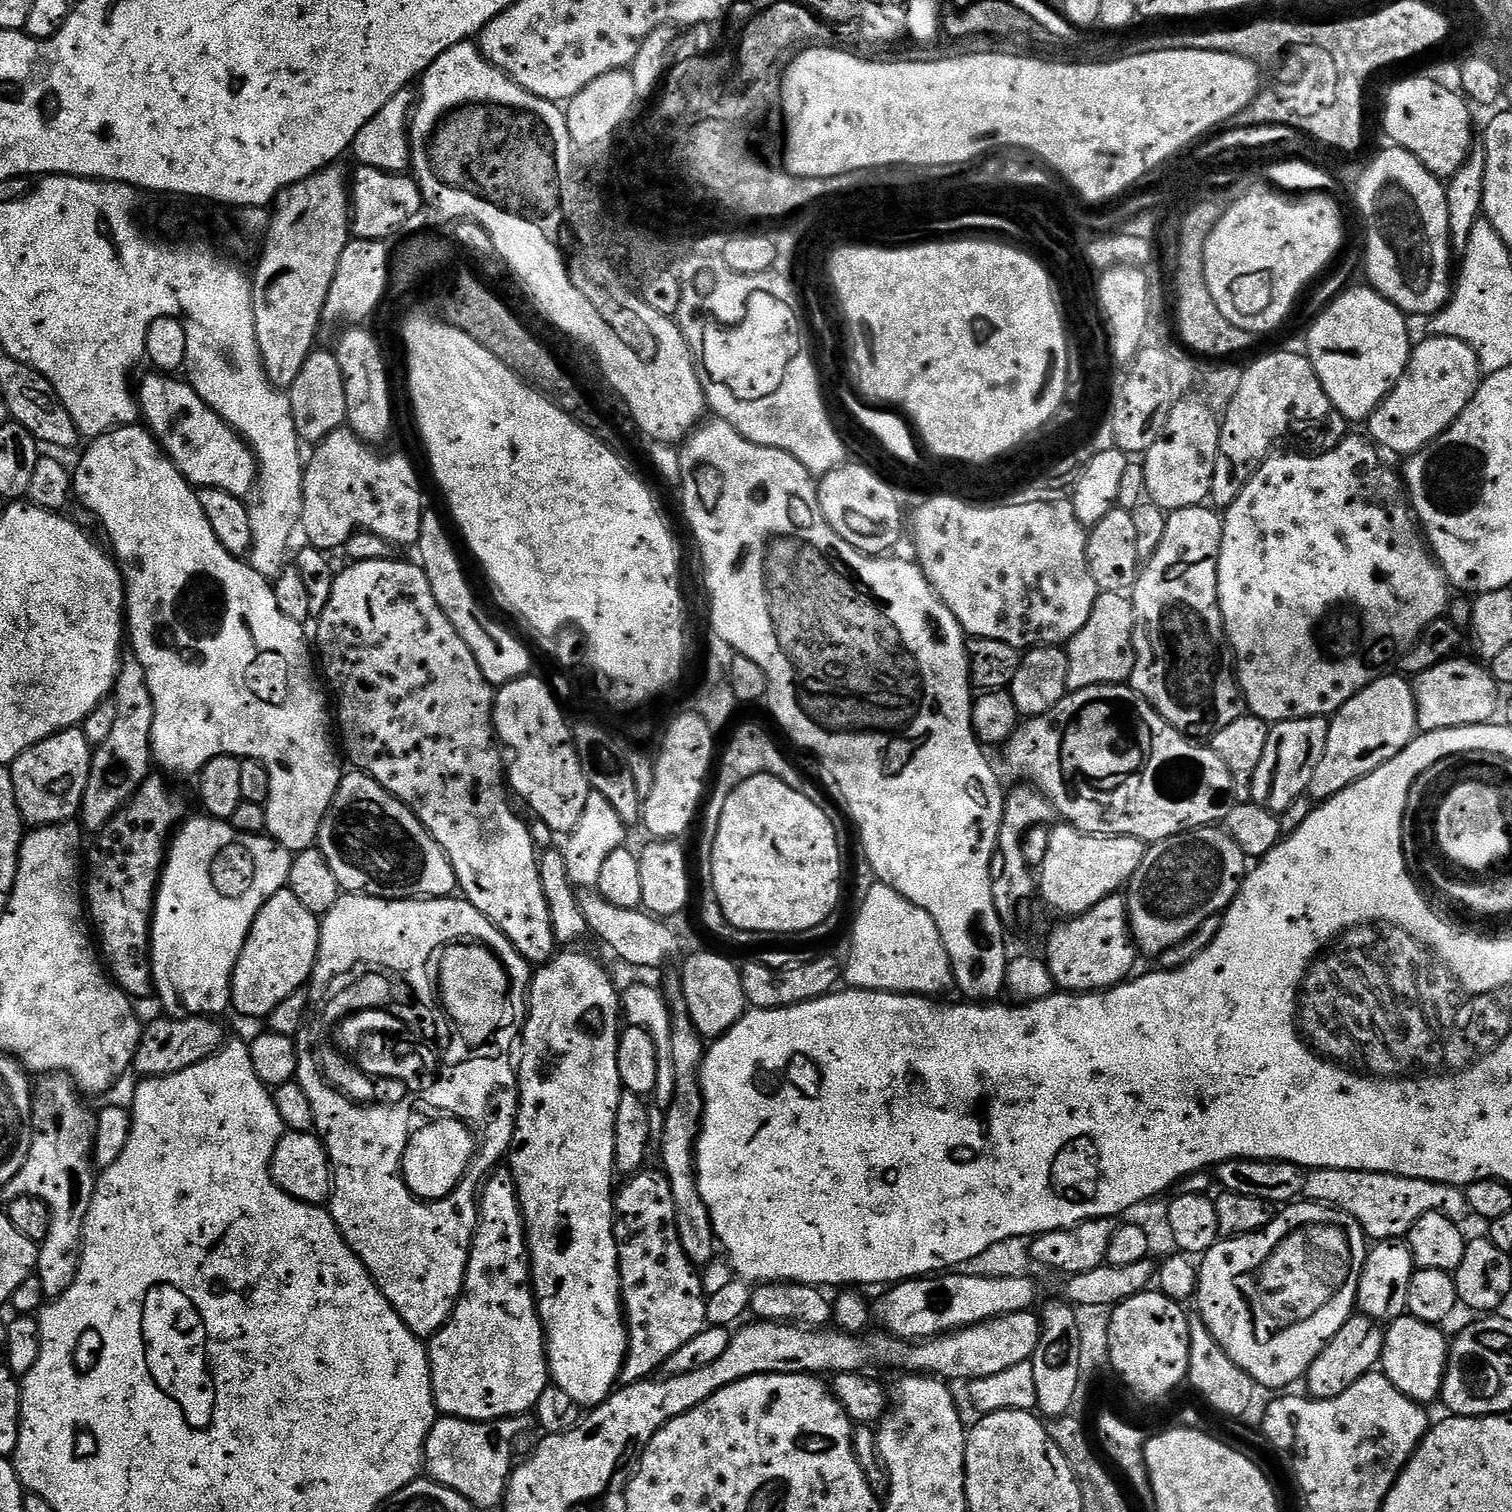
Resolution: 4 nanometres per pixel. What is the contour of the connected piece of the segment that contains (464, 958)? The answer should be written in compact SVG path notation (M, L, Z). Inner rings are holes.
M477 943L450 950L444 960L444 974L426 990L430 990L430 996L442 1004L444 1016L464 1032L466 1046L499 1031L504 1016L508 1014L509 982L505 968L488 948Z

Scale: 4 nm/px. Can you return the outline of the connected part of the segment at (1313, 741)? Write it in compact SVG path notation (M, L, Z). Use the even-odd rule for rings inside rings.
M1322 716L1273 723L1268 729L1262 762L1258 762L1258 770L1254 770L1252 803L1279 814L1286 806L1298 802L1298 798L1307 793L1318 762L1322 762L1327 737L1328 720Z

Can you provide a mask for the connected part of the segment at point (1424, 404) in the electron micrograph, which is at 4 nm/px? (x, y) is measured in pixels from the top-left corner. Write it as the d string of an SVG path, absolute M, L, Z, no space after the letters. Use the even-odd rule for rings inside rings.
M1428 336L1413 347L1402 378L1398 378L1390 394L1368 417L1367 435L1385 453L1397 452L1401 458L1407 458L1421 452L1454 423L1462 410L1466 410L1481 379L1480 360L1466 342L1458 338Z

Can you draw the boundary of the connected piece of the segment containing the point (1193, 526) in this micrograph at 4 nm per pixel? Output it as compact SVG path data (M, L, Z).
M1208 506L1198 508L1183 508L1177 512L1168 513L1166 522L1166 534L1162 534L1162 542L1158 542L1158 550L1141 567L1140 577L1132 587L1130 599L1134 606L1134 618L1136 629L1134 630L1134 659L1132 661L1132 674L1130 687L1152 705L1159 716L1172 728L1177 728L1189 738L1211 738L1215 732L1222 730L1222 726L1230 726L1234 718L1238 718L1245 711L1246 705L1242 699L1240 685L1236 678L1233 661L1230 659L1230 645L1224 635L1224 619L1220 613L1220 599L1218 598L1218 558L1222 546L1222 530L1224 522L1219 511Z

